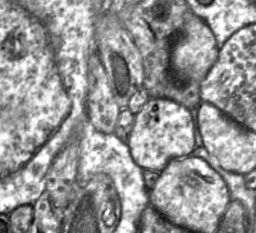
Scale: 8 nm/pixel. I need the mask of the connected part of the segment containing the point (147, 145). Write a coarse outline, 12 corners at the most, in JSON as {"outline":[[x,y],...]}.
{"outline":[[150,98],[128,147],[143,170],[162,172],[195,149],[187,107]]}

